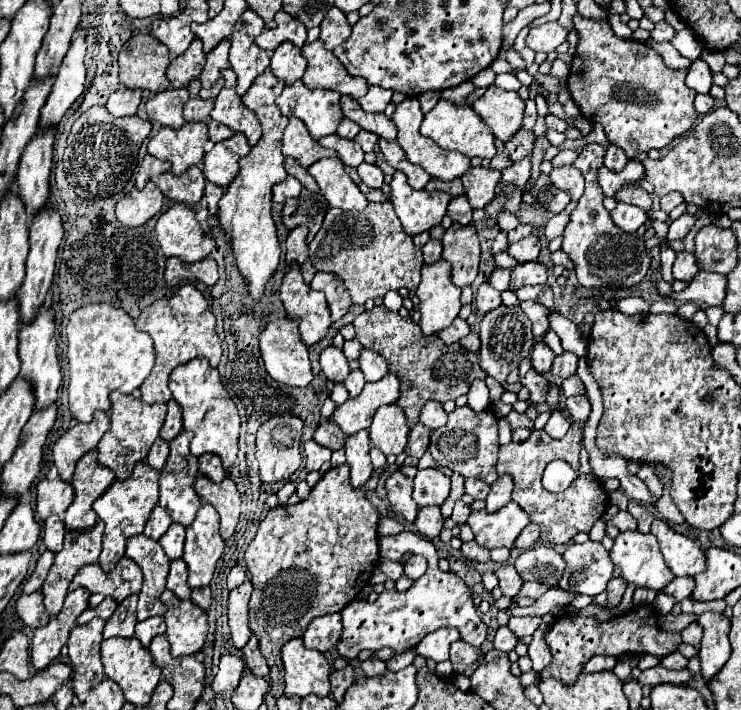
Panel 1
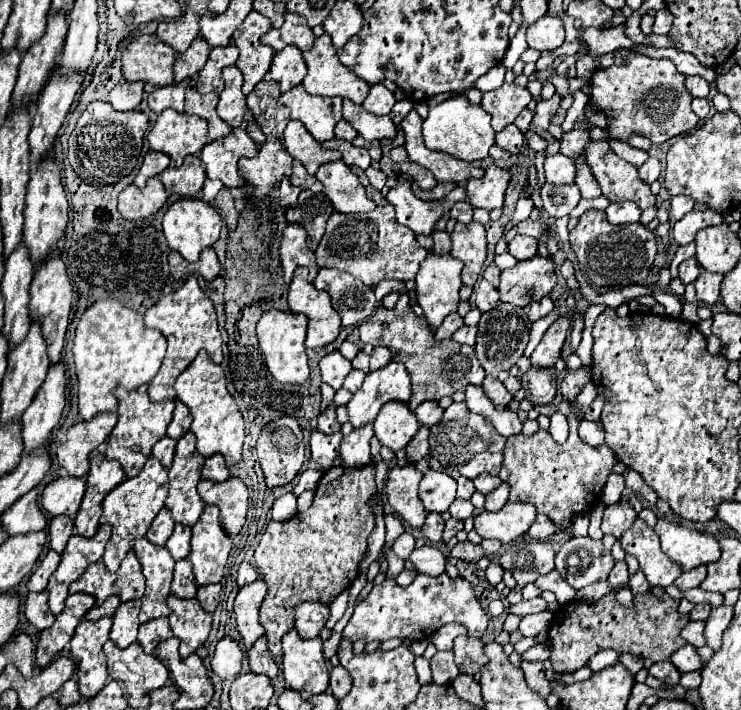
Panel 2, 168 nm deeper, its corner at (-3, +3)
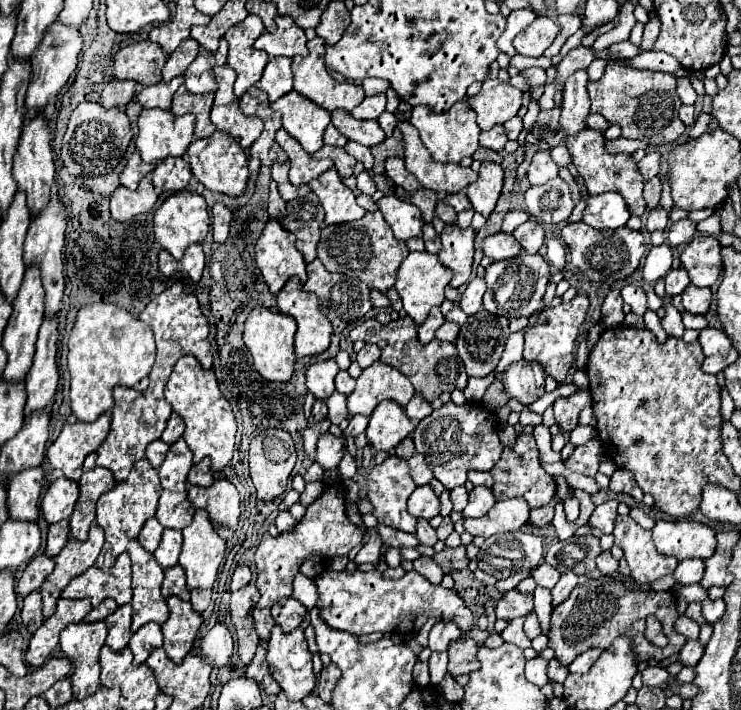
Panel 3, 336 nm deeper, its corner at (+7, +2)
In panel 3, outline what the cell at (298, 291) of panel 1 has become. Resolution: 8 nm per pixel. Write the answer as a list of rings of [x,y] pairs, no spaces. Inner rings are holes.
[[[291,277],[279,291],[277,307],[281,313],[291,315],[297,321],[295,333],[297,357],[319,355],[329,347],[331,321],[319,311],[317,295],[305,293],[297,277]]]

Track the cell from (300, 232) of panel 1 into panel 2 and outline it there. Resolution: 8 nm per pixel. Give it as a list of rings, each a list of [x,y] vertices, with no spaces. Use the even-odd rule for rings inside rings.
[[[287,224],[287,228],[283,230],[281,242],[279,242],[279,258],[281,258],[283,278],[287,284],[291,282],[291,276],[297,266],[309,268],[311,280],[315,280],[319,272],[315,254],[307,248],[307,232],[301,224]]]

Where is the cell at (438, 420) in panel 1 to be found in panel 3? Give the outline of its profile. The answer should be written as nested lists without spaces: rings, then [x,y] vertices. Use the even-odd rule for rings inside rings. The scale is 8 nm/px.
[[[415,395],[415,397],[405,405],[405,413],[409,415],[409,419],[411,419],[413,423],[419,423],[419,421],[421,421],[421,419],[425,419],[427,415],[431,415],[431,413],[433,413],[433,409],[431,409],[429,401],[425,401],[423,397]]]

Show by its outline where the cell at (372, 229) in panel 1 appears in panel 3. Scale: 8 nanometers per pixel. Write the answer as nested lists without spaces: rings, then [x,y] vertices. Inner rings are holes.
[[[381,211],[365,213],[361,221],[351,221],[345,225],[325,225],[321,229],[321,241],[317,245],[317,259],[329,269],[337,273],[345,273],[357,277],[359,281],[375,287],[379,291],[387,291],[395,283],[397,269],[403,259],[409,255],[403,241],[397,241],[391,227],[383,219]]]

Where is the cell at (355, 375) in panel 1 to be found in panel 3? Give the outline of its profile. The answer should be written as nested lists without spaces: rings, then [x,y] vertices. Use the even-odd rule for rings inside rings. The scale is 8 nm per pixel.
[[[339,371],[337,377],[335,377],[335,387],[337,387],[339,393],[349,395],[353,391],[353,387],[355,387],[355,379],[347,371]]]

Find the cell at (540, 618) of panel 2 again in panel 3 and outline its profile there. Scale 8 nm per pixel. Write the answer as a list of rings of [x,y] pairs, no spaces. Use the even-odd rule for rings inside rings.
[[[535,613],[525,619],[525,635],[527,635],[529,639],[541,635],[541,627],[539,627],[539,621],[537,621],[537,615],[535,615]]]

